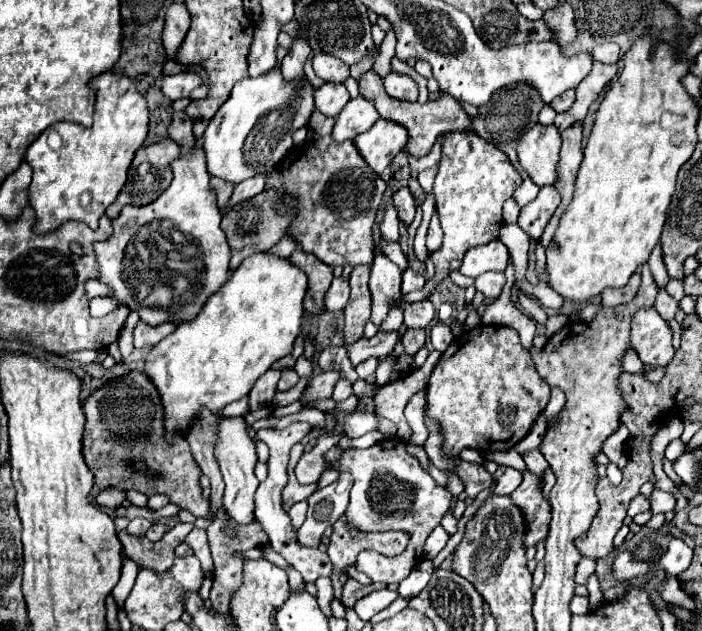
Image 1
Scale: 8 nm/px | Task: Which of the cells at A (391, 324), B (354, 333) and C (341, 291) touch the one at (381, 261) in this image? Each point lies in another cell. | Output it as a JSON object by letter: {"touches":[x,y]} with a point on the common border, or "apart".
{"A":{"touches":[384,317]},"B":{"touches":[370,293]},"C":"apart"}

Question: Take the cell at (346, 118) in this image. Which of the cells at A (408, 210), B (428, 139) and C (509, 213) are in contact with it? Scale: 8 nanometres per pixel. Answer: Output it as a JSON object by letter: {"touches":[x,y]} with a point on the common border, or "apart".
{"A":"apart","B":{"touches":[373,103]},"C":"apart"}

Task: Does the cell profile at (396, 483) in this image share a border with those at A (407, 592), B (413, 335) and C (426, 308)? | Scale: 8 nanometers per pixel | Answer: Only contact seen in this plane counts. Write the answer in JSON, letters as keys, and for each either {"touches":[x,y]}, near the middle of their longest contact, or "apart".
{"A":{"touches":[411,571]},"B":"apart","C":"apart"}

